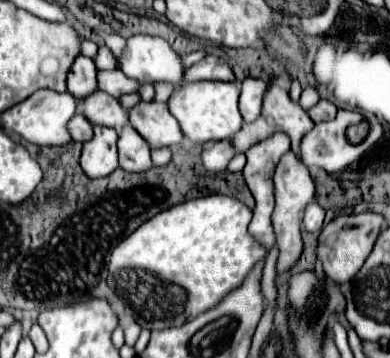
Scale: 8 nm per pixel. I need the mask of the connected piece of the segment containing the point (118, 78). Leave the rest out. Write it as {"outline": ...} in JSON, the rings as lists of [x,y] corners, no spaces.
{"outline":[[[100,71],[98,73],[98,89],[106,91],[108,95],[122,97],[126,93],[136,93],[140,89],[140,83],[136,79],[130,79],[122,75],[122,71]]]}

